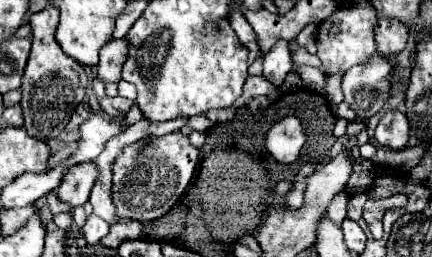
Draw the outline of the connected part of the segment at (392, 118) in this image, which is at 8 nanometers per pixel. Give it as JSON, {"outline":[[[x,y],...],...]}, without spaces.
{"outline":[[[386,112],[376,126],[374,140],[388,150],[402,150],[408,144],[408,118],[402,112]]]}

